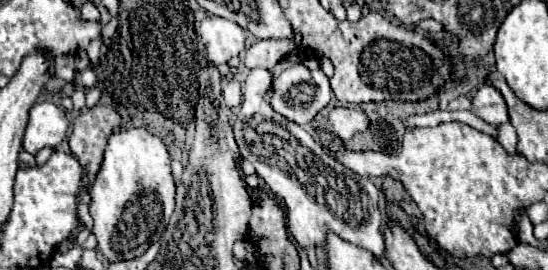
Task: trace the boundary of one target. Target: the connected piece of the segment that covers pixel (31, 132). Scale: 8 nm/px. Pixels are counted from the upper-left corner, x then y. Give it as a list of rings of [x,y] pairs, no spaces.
[[[49,101],[35,103],[29,113],[29,125],[25,129],[23,147],[33,155],[43,147],[55,149],[65,139],[67,129],[69,121],[61,107]]]

